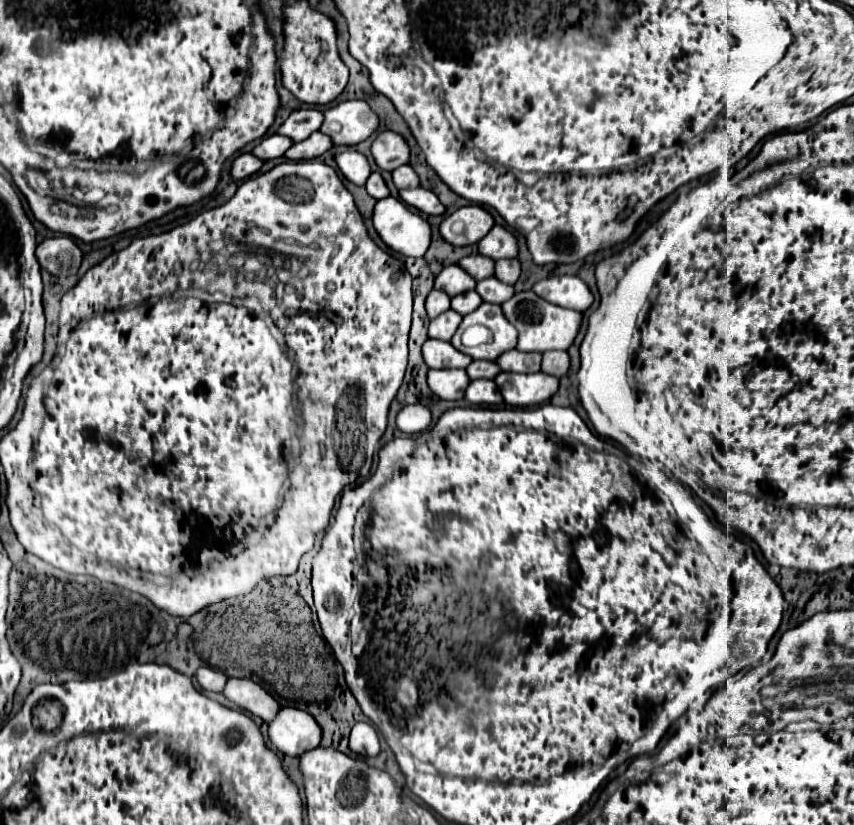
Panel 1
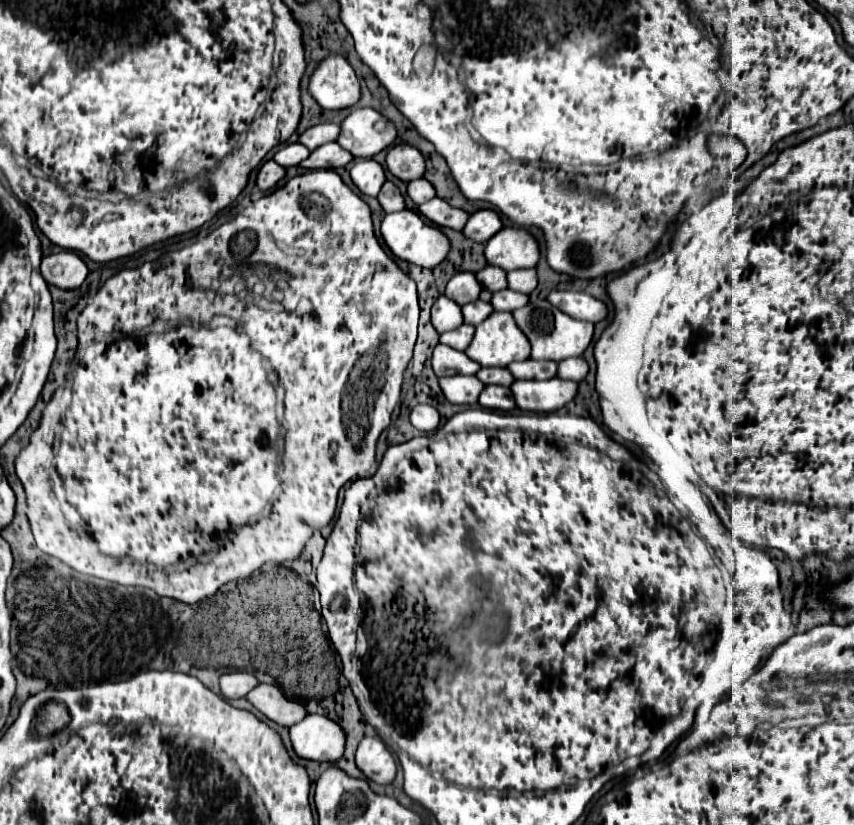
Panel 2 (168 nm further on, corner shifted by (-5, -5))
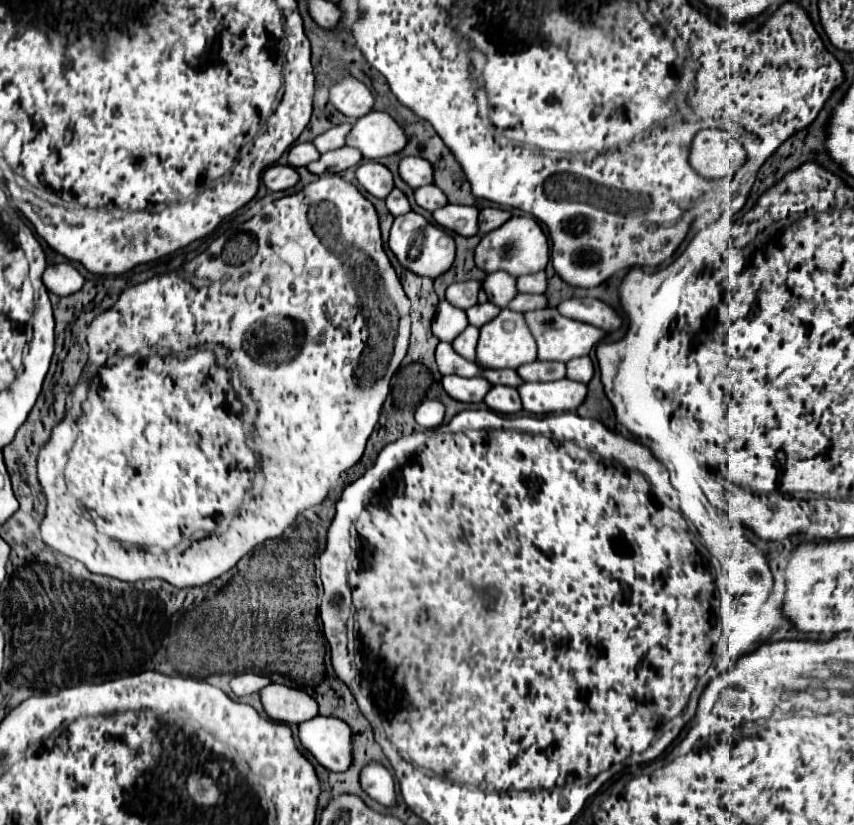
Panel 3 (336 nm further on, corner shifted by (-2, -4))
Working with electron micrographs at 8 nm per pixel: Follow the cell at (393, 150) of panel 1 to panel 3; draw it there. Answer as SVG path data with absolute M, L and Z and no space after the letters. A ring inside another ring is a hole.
M419 156L403 158L399 164L399 174L403 182L407 182L413 190L417 190L419 186L433 184L433 166Z

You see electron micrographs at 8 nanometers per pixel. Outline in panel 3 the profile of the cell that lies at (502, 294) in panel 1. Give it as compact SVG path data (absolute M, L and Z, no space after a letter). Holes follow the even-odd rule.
M517 294L513 298L513 302L509 304L511 310L517 310L517 312L529 312L529 310L541 310L541 308L547 308L547 296L543 294Z

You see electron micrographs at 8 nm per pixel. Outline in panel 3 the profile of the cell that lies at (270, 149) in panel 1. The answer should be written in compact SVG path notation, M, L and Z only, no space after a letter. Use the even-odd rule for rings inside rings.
M307 142L307 144L295 144L291 150L289 150L289 164L293 166L293 168L299 168L299 166L307 166L309 162L315 162L315 160L319 160L319 152L317 152L317 148L311 144L311 142Z

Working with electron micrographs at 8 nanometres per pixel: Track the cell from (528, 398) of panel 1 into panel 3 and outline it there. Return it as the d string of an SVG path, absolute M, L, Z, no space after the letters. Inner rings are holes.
M569 378L555 382L525 382L517 390L521 394L523 408L531 414L577 410L587 396L587 384L573 382Z

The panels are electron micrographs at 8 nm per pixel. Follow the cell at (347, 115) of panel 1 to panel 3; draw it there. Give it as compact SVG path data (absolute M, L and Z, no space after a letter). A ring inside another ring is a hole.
M373 110L353 124L347 146L359 148L363 158L379 160L401 152L407 146L407 134L387 112Z

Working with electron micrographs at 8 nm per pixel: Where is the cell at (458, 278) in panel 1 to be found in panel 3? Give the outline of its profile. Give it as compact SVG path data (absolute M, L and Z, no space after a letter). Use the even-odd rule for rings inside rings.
M469 280L469 282L455 282L447 288L447 302L453 304L455 308L467 310L477 304L477 292L479 292L479 282Z

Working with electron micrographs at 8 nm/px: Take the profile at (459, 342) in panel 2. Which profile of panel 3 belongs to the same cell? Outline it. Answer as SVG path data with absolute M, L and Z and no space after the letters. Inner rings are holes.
M467 326L467 328L463 330L463 334L459 334L459 336L453 340L453 350L455 350L457 354L461 354L463 358L475 362L475 364L479 366L479 370L483 370L483 366L477 362L477 356L475 356L477 340L479 340L479 328Z

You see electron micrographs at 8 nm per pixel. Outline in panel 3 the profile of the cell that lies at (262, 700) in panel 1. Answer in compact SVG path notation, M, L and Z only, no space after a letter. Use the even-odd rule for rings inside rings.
M269 684L261 692L261 702L267 714L285 724L301 724L319 714L317 702L303 690L289 688L283 684Z

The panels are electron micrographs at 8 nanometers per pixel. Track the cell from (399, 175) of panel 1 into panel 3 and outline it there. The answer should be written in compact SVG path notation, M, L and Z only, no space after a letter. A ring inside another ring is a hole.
M429 184L429 186L423 186L423 188L415 190L415 200L421 208L425 208L429 212L435 212L439 206L449 204L447 196L435 184Z

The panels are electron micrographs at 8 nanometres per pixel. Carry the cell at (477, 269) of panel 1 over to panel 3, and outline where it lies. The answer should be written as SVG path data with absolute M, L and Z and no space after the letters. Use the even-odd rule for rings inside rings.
M505 272L489 274L483 282L483 290L487 292L489 302L497 304L499 308L507 308L507 302L511 302L511 298L515 298L515 294L517 294L515 278L511 278Z

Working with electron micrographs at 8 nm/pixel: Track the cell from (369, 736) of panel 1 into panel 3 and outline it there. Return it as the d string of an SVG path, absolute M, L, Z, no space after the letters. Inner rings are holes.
M367 764L361 772L361 788L379 804L393 808L397 806L397 796L395 796L395 782L391 774L381 766L381 764Z

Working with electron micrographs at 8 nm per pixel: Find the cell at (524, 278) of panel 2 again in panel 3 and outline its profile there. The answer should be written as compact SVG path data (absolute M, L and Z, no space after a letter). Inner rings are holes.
M535 272L535 274L529 274L529 276L517 278L517 290L529 292L529 294L545 294L545 290L547 290L545 272Z

